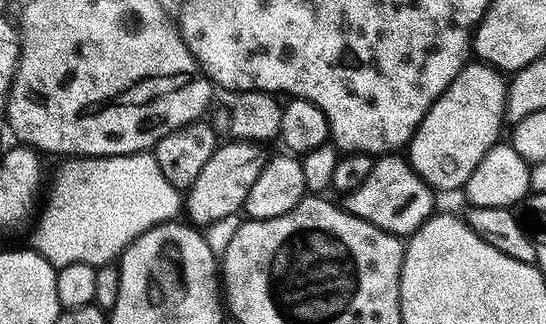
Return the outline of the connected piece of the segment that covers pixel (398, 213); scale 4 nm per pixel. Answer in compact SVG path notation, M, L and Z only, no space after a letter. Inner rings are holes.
M403 154L385 155L376 159L374 173L358 189L354 189L342 203L343 210L391 235L411 237L422 230L437 214L437 192L418 177L412 164Z

